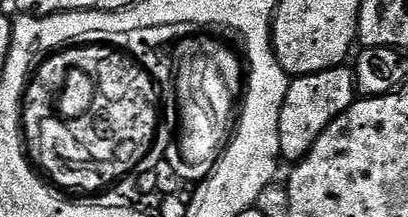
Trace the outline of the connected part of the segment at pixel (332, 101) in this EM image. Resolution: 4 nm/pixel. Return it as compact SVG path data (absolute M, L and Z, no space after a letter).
M349 65L333 66L324 72L299 74L291 81L280 108L280 152L285 161L297 164L320 140L320 136L356 100L354 72Z

